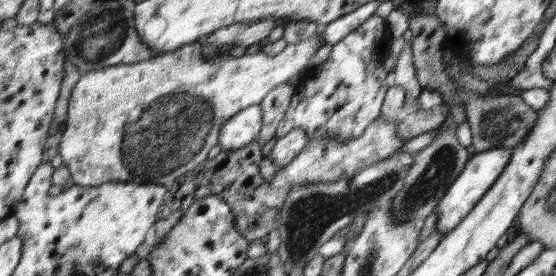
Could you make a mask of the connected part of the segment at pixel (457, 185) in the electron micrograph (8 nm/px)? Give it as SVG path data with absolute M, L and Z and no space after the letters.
M499 147L488 149L484 152L474 153L470 157L469 163L462 169L459 177L454 181L453 185L444 193L444 196L438 201L434 207L437 214L436 231L440 233L449 233L455 227L458 227L461 220L475 207L475 204L489 191L489 187L497 179L497 176L505 169L509 159L512 156L513 147Z

